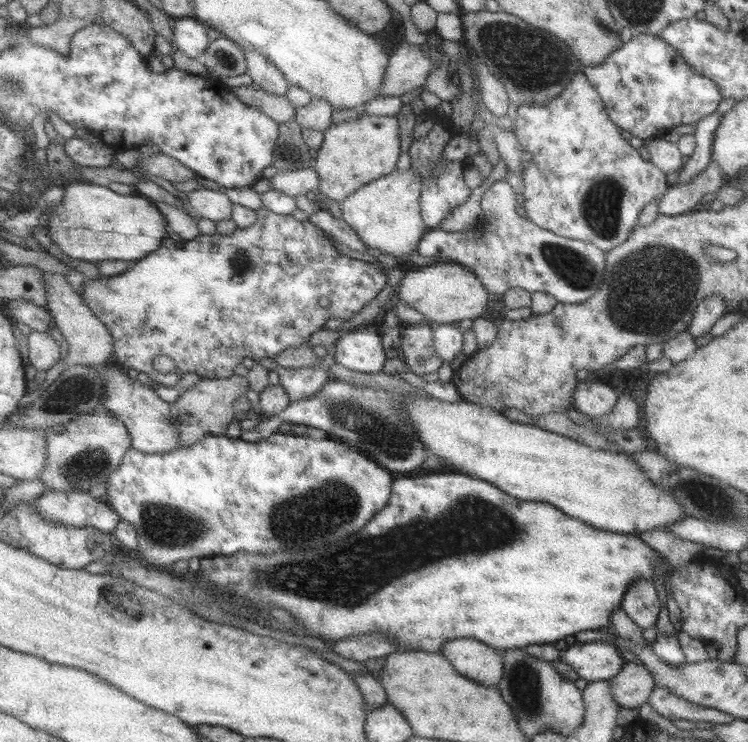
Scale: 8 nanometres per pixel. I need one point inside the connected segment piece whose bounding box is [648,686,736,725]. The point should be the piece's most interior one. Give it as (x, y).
(666, 704)

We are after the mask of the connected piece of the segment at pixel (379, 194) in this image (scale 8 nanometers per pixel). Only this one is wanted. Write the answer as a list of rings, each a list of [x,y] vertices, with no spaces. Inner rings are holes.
[[[411,168],[390,173],[352,194],[341,205],[345,220],[362,236],[364,243],[382,253],[401,258],[418,250],[418,242],[426,234],[422,210],[424,178]]]

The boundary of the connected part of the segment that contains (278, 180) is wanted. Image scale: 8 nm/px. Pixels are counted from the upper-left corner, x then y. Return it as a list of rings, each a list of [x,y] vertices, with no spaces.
[[[315,168],[281,171],[271,181],[275,190],[292,197],[306,195],[312,190],[322,190],[322,176]]]

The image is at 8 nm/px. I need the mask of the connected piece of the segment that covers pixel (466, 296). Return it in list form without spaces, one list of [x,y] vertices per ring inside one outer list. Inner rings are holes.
[[[437,262],[435,265],[408,270],[398,288],[399,300],[424,315],[431,325],[453,324],[465,319],[486,316],[486,303],[493,296],[470,269],[458,263]]]

